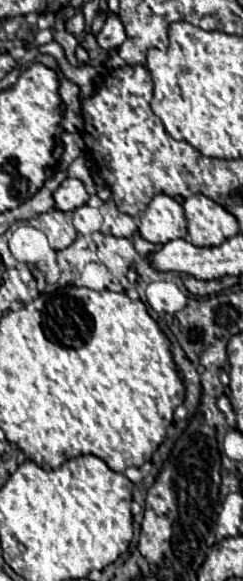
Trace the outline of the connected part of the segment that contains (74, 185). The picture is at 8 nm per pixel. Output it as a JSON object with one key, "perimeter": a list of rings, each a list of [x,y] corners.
{"perimeter":[[[66,178],[58,190],[54,192],[54,202],[56,202],[56,208],[62,210],[62,212],[72,212],[76,210],[78,206],[86,204],[88,202],[88,192],[84,190],[84,184],[80,180],[74,180],[74,178]]]}

